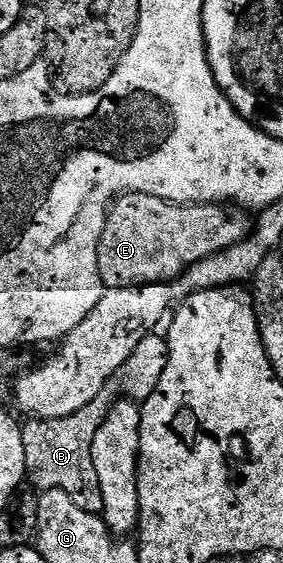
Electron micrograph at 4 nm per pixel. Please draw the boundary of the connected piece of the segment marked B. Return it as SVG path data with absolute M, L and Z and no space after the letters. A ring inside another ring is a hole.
M156 332L145 336L137 348L133 348L133 356L117 368L117 372L105 384L105 388L85 408L73 412L73 416L31 420L22 427L25 444L25 464L27 465L26 481L36 491L60 490L77 504L77 508L85 508L85 512L102 515L101 484L97 484L97 472L93 468L93 436L97 436L97 428L105 420L111 405L119 399L127 399L144 403L147 397L157 388L161 380L161 372L165 372L165 364L169 360L167 339Z

